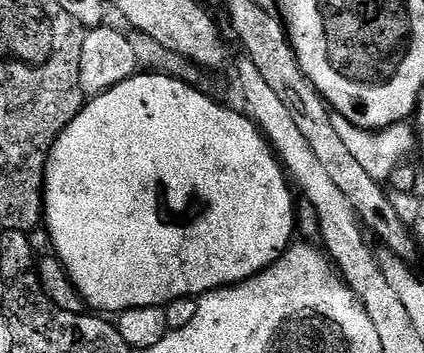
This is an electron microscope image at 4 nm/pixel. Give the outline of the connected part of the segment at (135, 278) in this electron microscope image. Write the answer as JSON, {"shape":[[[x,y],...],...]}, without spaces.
{"shape":[[[142,71],[112,87],[107,93],[89,98],[76,119],[72,119],[72,123],[56,139],[50,152],[50,162],[46,164],[44,225],[54,240],[54,253],[64,263],[72,283],[76,283],[80,295],[91,310],[117,315],[126,309],[153,305],[165,307],[170,301],[181,297],[194,299],[201,294],[211,293],[213,289],[222,289],[226,285],[235,285],[256,276],[272,262],[279,261],[290,248],[295,240],[294,229],[296,233],[296,204],[288,174],[271,149],[270,142],[263,137],[249,116],[226,107],[180,79]]]}

